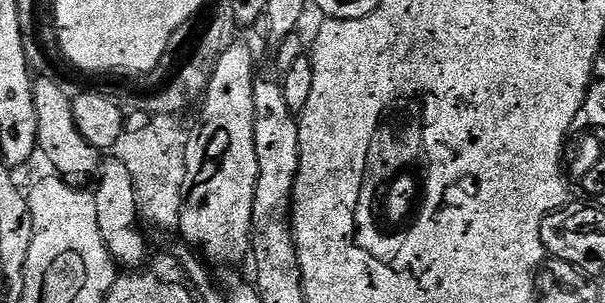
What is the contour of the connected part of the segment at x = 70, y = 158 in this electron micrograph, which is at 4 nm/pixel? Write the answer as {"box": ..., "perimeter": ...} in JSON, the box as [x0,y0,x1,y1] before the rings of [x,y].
{"box":[33,75,100,179],"perimeter":[[[47,75],[40,76],[34,80],[33,84],[36,117],[39,119],[38,150],[41,155],[45,155],[60,176],[73,179],[75,175],[96,174],[100,168],[100,150],[91,147],[80,135],[79,129],[75,126],[73,102],[70,94],[67,95],[62,87],[49,77]]]}

